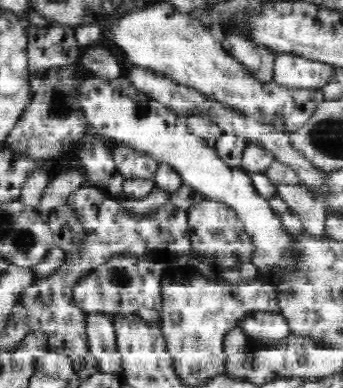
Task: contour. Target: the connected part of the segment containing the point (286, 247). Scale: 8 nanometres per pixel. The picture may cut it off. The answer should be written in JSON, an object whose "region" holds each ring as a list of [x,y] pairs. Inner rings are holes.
{"region":[[[85,70],[81,72],[73,77],[73,95],[85,119],[96,125],[94,129],[97,135],[106,137],[106,140],[122,141],[122,145],[126,144],[136,151],[150,154],[162,163],[168,163],[181,175],[184,185],[189,185],[206,198],[232,207],[255,244],[251,262],[274,287],[280,283],[276,279],[286,277],[292,271],[300,271],[300,250],[296,236],[283,226],[282,215],[271,207],[270,200],[259,194],[251,174],[225,163],[214,147],[190,130],[185,115],[178,115],[159,100],[136,89],[127,77],[106,80]]]}

